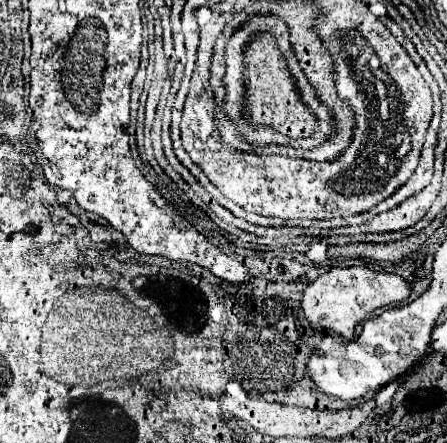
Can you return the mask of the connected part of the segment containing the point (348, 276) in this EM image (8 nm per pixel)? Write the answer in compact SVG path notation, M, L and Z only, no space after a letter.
M333 267L323 273L319 281L313 281L301 299L303 313L310 324L319 325L329 333L337 333L345 339L353 339L355 327L369 319L379 309L391 309L401 305L411 293L411 283L401 279L397 273L373 271L367 267Z

